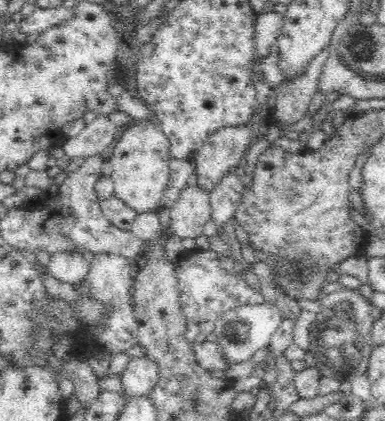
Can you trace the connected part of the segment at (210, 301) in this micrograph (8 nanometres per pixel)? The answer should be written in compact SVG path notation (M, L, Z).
M196 249L188 258L176 265L181 309L187 326L185 339L190 343L204 341L207 335L214 332L216 322L226 312L263 300L261 293L249 287L240 275L222 269L217 256L212 249Z

